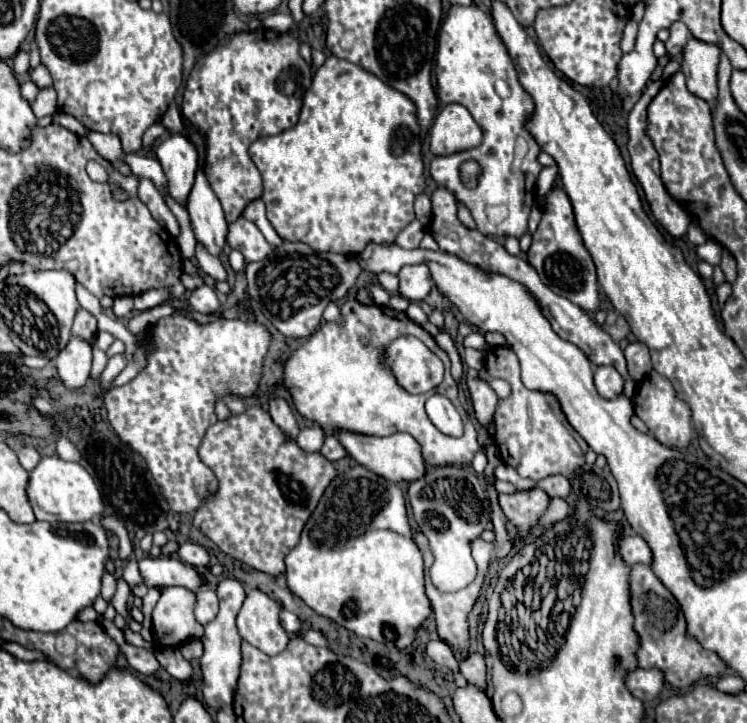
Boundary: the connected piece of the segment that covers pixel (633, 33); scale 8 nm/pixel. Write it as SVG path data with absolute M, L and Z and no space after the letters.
M629 20L627 26L625 26L625 32L623 32L623 40L621 40L621 50L627 54L633 50L635 46L635 38L637 38L637 28L639 24L635 20Z

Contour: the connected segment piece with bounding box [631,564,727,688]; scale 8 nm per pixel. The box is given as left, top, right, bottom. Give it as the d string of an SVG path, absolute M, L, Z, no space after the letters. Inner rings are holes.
M635 564L631 566L631 606L635 616L635 630L641 638L641 648L637 650L641 668L659 668L665 674L665 680L675 688L689 688L701 676L721 676L727 670L727 664L715 654L703 648L703 674L701 674L701 644L685 634L687 624L675 596L663 586L655 576L651 566Z

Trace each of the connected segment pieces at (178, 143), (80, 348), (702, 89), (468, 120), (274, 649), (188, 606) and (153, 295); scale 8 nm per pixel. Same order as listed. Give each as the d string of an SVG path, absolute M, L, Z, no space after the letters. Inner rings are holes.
M169 134L157 148L157 160L169 178L169 194L185 206L197 170L197 146L183 134Z
M71 336L67 346L57 354L55 366L59 370L59 376L63 384L71 390L81 388L91 372L91 342L83 340L79 336Z
M691 38L683 50L681 70L687 78L687 88L707 104L717 100L717 66L721 50L715 44L705 44Z
M447 104L435 116L429 130L429 150L435 156L447 156L461 150L471 150L481 144L481 128L467 108Z
M251 590L237 616L241 638L269 656L285 650L289 634L279 622L279 610L281 606L265 592Z
M167 586L161 590L161 598L153 608L153 638L157 646L181 646L189 638L203 636L203 626L193 616L195 602L197 602L195 592L183 586Z
M149 290L149 292L143 292L143 294L133 298L135 300L135 310L143 312L143 310L149 310L149 308L155 308L155 306L167 302L167 298L169 298L167 290Z

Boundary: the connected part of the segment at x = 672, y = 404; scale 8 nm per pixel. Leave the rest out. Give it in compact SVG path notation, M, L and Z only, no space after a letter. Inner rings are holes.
M651 370L649 376L645 376L645 380L637 384L637 392L633 396L633 408L635 408L635 414L647 424L651 434L661 444L681 450L691 442L691 432L693 432L691 430L691 408L687 402L677 398L673 384L665 376L657 374L655 370Z

